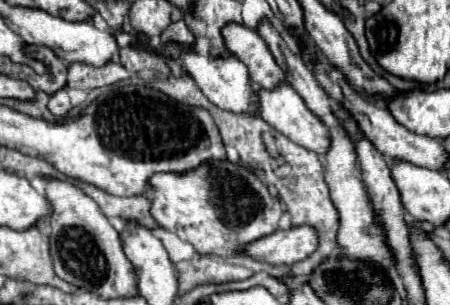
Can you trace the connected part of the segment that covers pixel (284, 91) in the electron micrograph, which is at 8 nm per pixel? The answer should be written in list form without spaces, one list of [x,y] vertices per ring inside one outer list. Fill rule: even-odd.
[[[280,82],[280,86],[274,86],[272,90],[258,88],[256,94],[258,94],[258,114],[274,130],[278,130],[286,138],[294,140],[296,144],[300,144],[300,146],[304,146],[304,148],[308,148],[316,154],[324,154],[328,150],[328,130],[326,130],[326,126],[306,108],[304,100],[296,94],[296,90],[292,90],[292,86]]]

